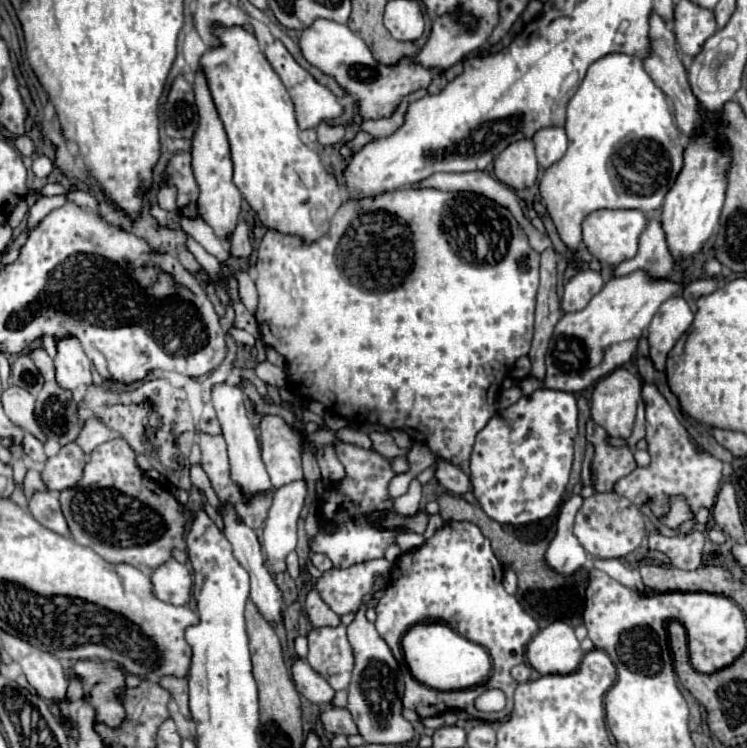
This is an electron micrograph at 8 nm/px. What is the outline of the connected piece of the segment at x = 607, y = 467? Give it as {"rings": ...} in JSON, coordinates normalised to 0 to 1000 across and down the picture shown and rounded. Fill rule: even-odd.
{"rings":[[[787,561],[784,567],[784,588],[795,596],[790,623],[795,658],[819,658],[822,647],[851,626],[849,607],[843,604],[841,596],[814,594],[811,575],[793,561]]]}

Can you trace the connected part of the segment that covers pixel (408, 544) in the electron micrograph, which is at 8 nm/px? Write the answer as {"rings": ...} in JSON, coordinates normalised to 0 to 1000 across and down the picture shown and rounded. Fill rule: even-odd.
{"rings":[[[530,714],[530,727],[544,738],[544,735],[552,735],[557,730],[564,730],[569,721],[562,714]]]}

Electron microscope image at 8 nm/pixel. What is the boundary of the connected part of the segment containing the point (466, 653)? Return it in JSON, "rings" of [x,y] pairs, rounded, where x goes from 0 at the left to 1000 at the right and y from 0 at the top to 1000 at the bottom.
{"rings":[[[578,832],[578,834],[557,834],[538,853],[541,880],[546,893],[557,909],[581,920],[581,922],[627,922],[645,917],[659,898],[656,874],[648,864],[635,861],[608,845],[600,834]]]}

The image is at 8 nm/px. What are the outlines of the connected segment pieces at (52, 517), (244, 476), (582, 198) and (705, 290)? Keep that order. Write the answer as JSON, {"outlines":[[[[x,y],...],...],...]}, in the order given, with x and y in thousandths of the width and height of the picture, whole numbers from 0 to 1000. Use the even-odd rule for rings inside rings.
{"outlines":[[[[48,658],[37,671],[37,682],[64,709],[70,709],[75,714],[83,714],[83,717],[96,717],[75,660]]],[[[300,511],[295,516],[286,516],[284,521],[284,540],[286,548],[292,553],[292,561],[297,567],[297,583],[305,594],[305,612],[308,612],[308,636],[311,642],[321,650],[324,658],[324,668],[332,671],[337,663],[345,660],[359,660],[364,655],[359,631],[348,615],[348,599],[345,599],[345,588],[343,588],[343,578],[329,556],[327,540],[324,540],[324,521],[308,511]]],[[[817,72],[787,91],[776,118],[760,136],[758,182],[760,203],[747,219],[739,219],[728,230],[723,241],[723,262],[731,270],[731,281],[750,321],[763,337],[771,337],[779,324],[779,297],[787,286],[806,278],[851,278],[859,283],[881,281],[913,227],[918,195],[905,171],[892,126],[873,110],[851,75]]],[[[942,372],[942,374],[929,374],[929,377],[924,377],[921,382],[916,382],[913,396],[916,396],[916,401],[924,406],[926,417],[932,417],[932,401],[934,401],[937,396],[945,396],[945,393],[956,390],[956,388],[959,388],[959,377],[950,374],[950,372]]]]}

